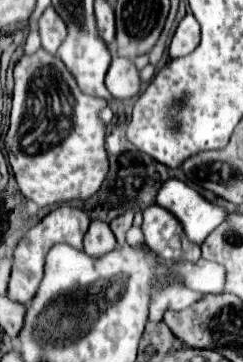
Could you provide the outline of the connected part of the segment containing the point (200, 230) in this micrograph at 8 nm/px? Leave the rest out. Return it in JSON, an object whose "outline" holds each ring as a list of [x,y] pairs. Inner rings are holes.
{"outline":[[[167,180],[157,194],[157,204],[181,222],[185,236],[193,244],[203,244],[227,216],[223,208],[207,202],[197,190],[181,180]]]}

